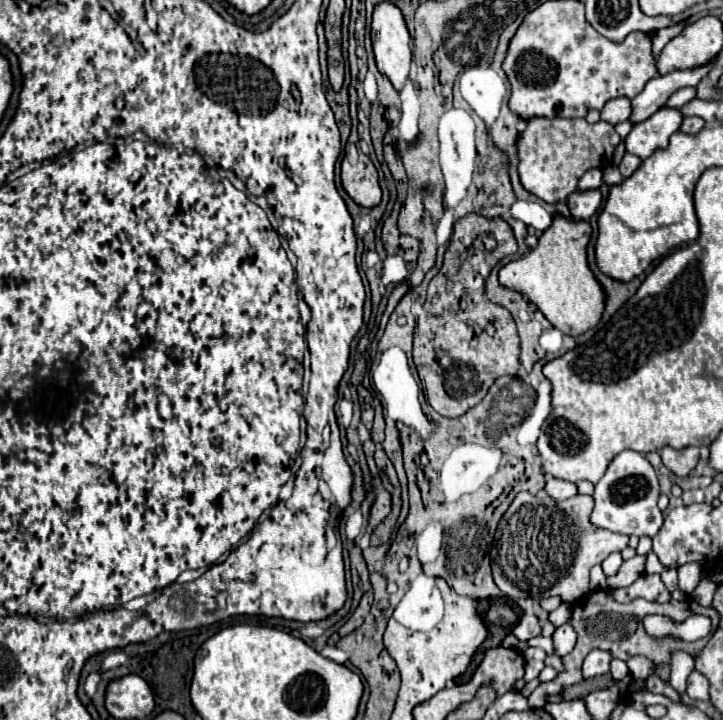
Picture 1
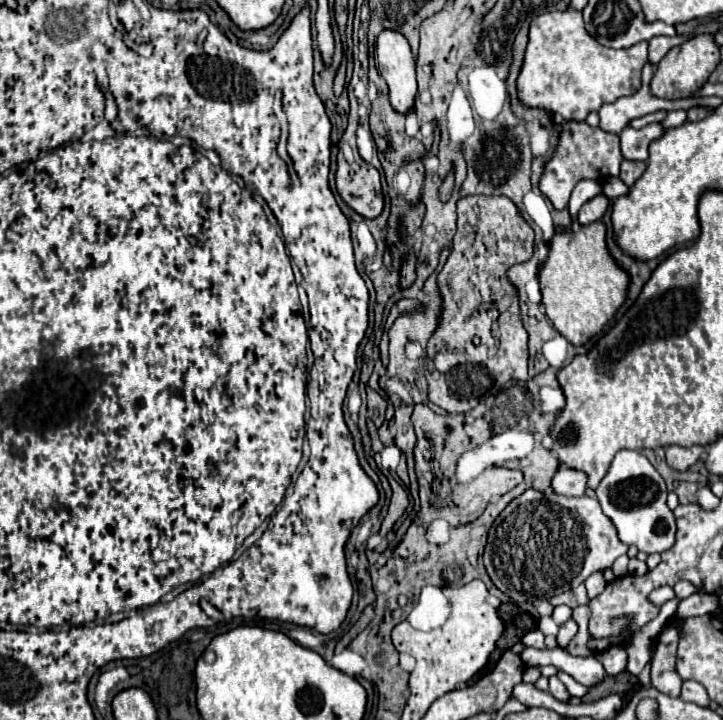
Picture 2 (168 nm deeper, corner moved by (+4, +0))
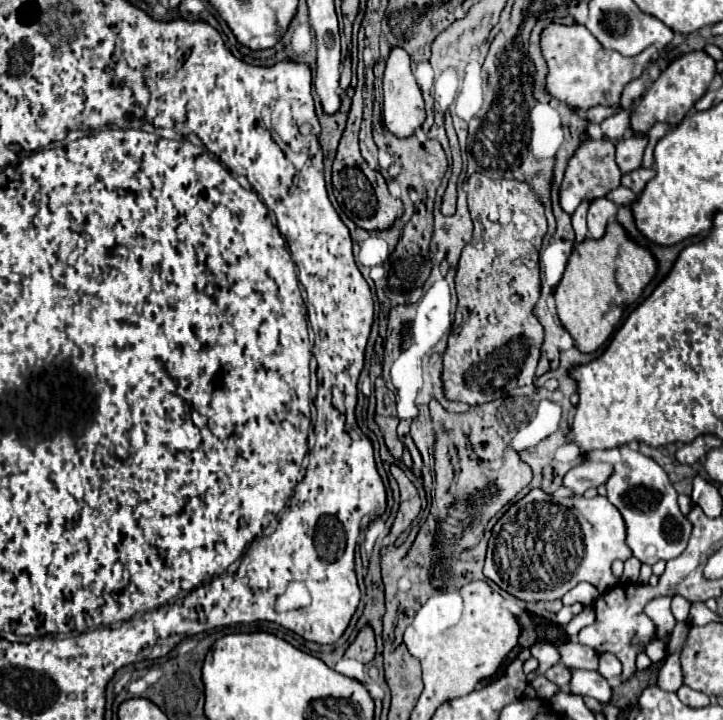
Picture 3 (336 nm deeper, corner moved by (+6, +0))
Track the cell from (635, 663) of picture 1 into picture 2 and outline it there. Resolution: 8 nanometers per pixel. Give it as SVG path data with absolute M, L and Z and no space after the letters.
M665 627L669 631L661 631L653 645L651 657L651 683L655 689L669 697L679 697L683 679L675 673L675 653L679 643L679 633L675 627Z

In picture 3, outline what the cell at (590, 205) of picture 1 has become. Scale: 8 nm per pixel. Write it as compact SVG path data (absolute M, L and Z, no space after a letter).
M595 199L589 207L589 215L587 215L587 225L589 225L589 237L591 239L601 239L605 235L607 223L611 219L615 219L617 215L617 205L609 199Z

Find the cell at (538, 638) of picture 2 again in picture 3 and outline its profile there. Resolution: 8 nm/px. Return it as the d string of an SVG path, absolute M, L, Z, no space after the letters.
M535 643L535 645L531 647L531 655L539 662L539 671L526 675L528 682L530 682L535 675L541 675L541 673L545 673L549 667L557 665L559 659L561 659L561 655L559 655L559 651L557 651L557 647L555 647L553 643Z

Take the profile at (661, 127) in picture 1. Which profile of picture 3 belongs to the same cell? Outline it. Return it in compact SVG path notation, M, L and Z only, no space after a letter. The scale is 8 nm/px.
M629 135L617 141L617 165L623 175L641 167L645 143L647 143L647 137L635 137L635 135Z

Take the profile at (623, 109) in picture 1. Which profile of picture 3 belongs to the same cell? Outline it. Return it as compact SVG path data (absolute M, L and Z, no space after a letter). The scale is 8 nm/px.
M625 109L625 111L621 111L621 113L613 115L613 117L607 117L607 119L601 123L603 133L605 133L609 139L613 139L613 141L621 139L623 133L625 133L625 129L629 129L629 115L631 115L631 109Z

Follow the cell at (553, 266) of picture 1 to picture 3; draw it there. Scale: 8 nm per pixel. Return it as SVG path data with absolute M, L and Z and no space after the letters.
M611 221L605 237L587 239L575 247L569 257L563 279L555 289L557 315L563 327L577 341L577 349L583 353L593 353L603 347L621 323L627 305L635 303L643 289L651 283L657 273L657 259L653 253L631 241L627 231Z

